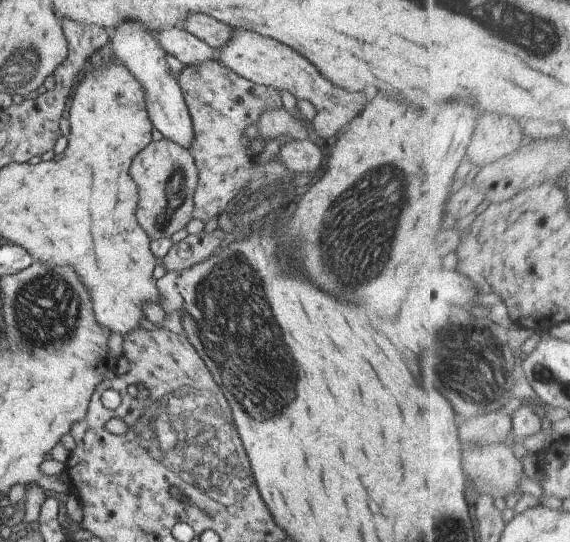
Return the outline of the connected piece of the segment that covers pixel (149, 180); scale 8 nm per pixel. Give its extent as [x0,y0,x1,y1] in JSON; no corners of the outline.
[128,138,198,241]

